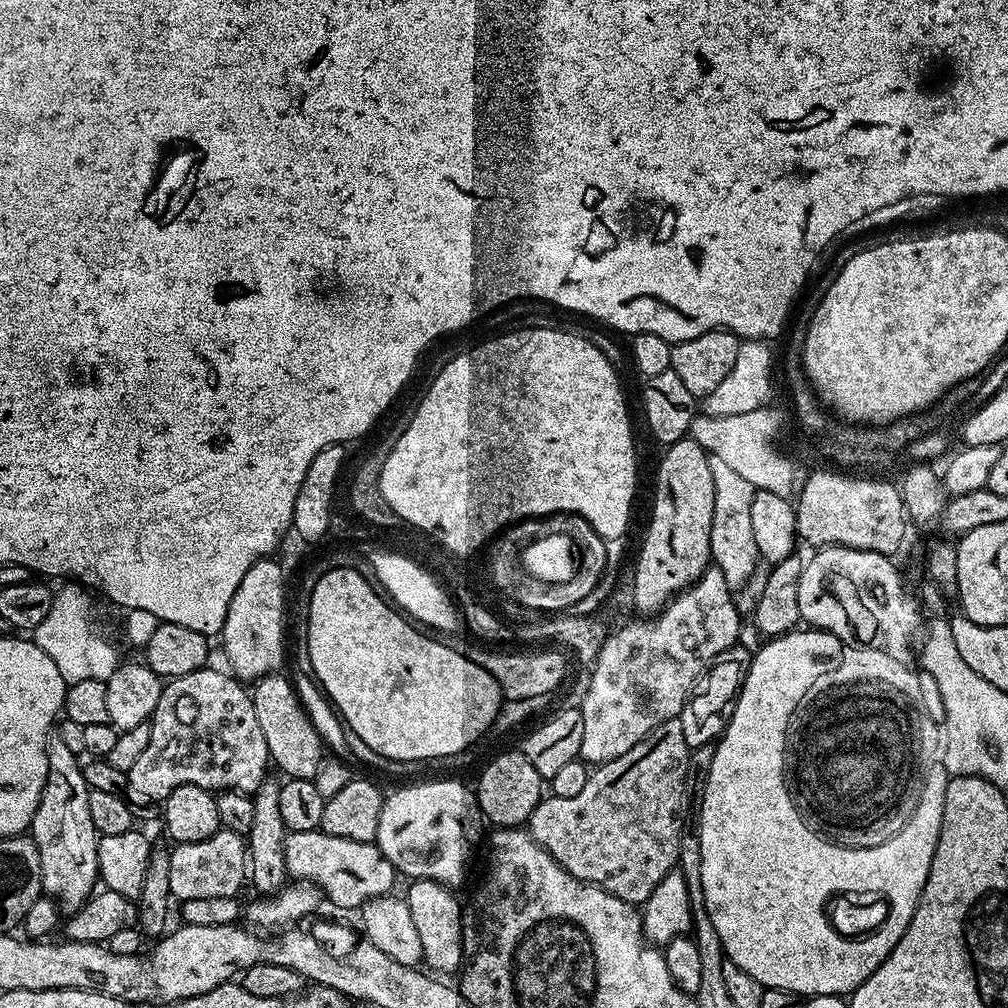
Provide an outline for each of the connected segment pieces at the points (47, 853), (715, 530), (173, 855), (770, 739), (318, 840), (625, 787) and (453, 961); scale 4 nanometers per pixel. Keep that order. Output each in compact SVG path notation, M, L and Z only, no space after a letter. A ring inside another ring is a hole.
M59 734L49 739L46 786L30 829L32 840L38 846L43 895L55 900L64 914L80 909L84 901L93 895L100 878L96 853L98 833L90 819L90 789L80 759L78 753L67 748Z
M708 457L710 474L714 477L714 513L710 528L710 544L713 565L722 570L730 588L738 590L747 584L759 565L759 552L751 525L751 503L756 491L750 482L735 473L722 458Z
M221 827L202 842L176 844L168 853L170 858L170 890L177 901L190 898L235 897L236 891L246 884L249 875L249 853L245 837Z
M805 627L804 632L800 631L793 630L784 636L771 637L764 642L760 649L755 649L752 664L748 668L743 686L740 687L736 704L732 707L732 717L729 718L728 725L724 727L724 733L720 735L719 740L715 741L713 760L710 762L704 791L699 797L699 800L701 799L698 823L700 825L700 853L702 854L702 894L704 895L704 908L708 912L710 922L714 922L714 930L718 930L718 938L722 938L725 957L732 960L734 966L746 970L746 974L750 974L750 978L758 978L758 982L765 989L790 990L805 998L814 996L847 997L855 988L862 986L862 982L866 982L866 978L870 978L870 974L874 974L874 970L878 970L878 966L882 962L886 962L890 950L894 950L894 946L898 946L898 938L902 938L902 934L906 934L906 926L910 926L910 918L914 918L914 910L918 910L918 902L922 898L922 890L926 886L926 878L930 874L930 862L934 862L938 834L942 830L942 806L946 806L946 786L950 777L943 766L932 766L929 769L925 775L925 786L922 790L920 804L917 804L916 809L912 811L912 816L906 822L906 826L902 826L902 830L898 830L898 834L894 834L894 838L882 842L882 846L853 848L835 843L817 832L812 834L805 832L804 825L797 819L796 812L793 811L788 796L784 793L784 784L781 783L780 757L787 743L789 713L797 713L794 705L797 701L803 703L800 696L808 695L809 684L816 680L821 665L824 664L827 657L836 653L837 647L842 642L834 634L821 632L818 628ZM849 887L880 888L880 892L888 892L888 896L892 896L892 920L888 920L883 931L872 936L872 940L864 940L864 944L844 944L844 940L840 940L836 936L832 936L832 932L828 932L828 924L824 924L824 916L820 916L820 904L824 904L824 896L828 896L828 892L836 892L836 888Z
M319 828L288 832L284 840L285 864L293 881L320 889L336 908L363 909L364 903L379 896L387 896L398 880L395 866L382 854L376 843L350 842L350 838L334 838Z
M678 718L662 722L648 737L638 741L630 750L626 750L626 754L622 754L605 764L593 767L589 771L586 787L576 797L558 798L551 794L545 795L541 799L539 806L530 814L526 825L527 831L532 839L542 845L560 865L567 868L568 873L574 878L598 886L602 890L614 894L614 898L622 898L622 902L633 906L643 906L650 898L650 894L654 894L654 886L658 886L658 882L662 882L662 878L666 878L666 874L673 872L680 859L680 833L686 827L686 820L683 820L683 816L688 812L688 796L690 797L688 786L689 755L690 749L686 738L682 734L682 722Z
M413 879L408 885L406 899L410 906L410 918L414 918L418 939L422 942L423 963L429 964L427 967L436 974L459 973L466 960L466 951L464 952L464 924L460 921L460 904L455 896L457 893L438 881Z

